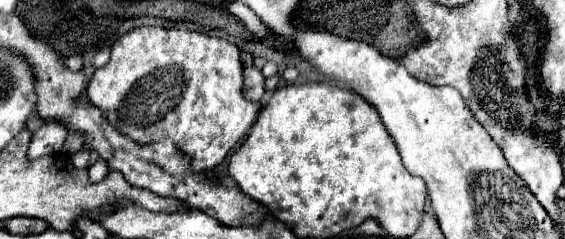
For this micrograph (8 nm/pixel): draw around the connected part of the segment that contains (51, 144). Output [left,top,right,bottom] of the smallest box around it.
[28,121,68,159]

